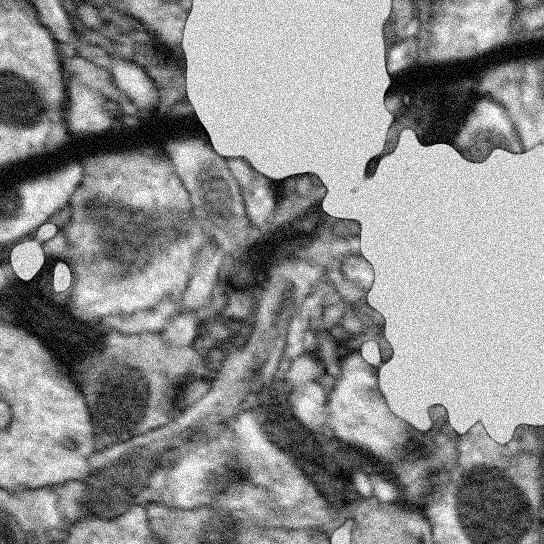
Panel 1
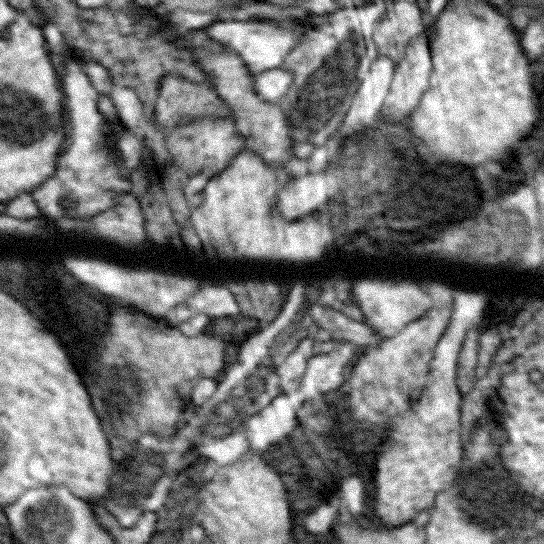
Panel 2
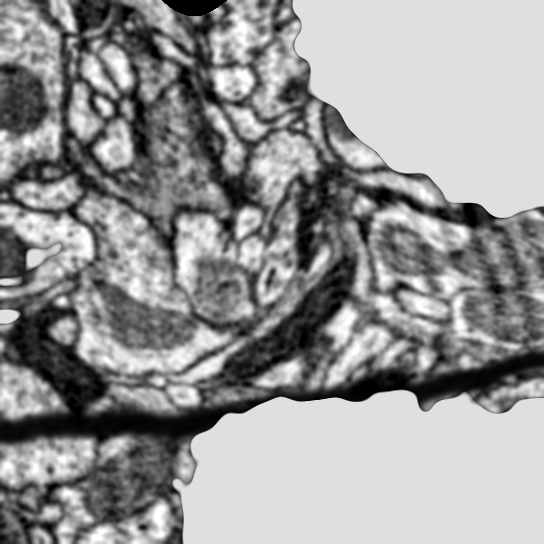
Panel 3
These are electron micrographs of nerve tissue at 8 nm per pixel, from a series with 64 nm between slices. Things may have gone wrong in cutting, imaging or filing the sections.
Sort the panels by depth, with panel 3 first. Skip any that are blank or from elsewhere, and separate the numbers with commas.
3, 1, 2

